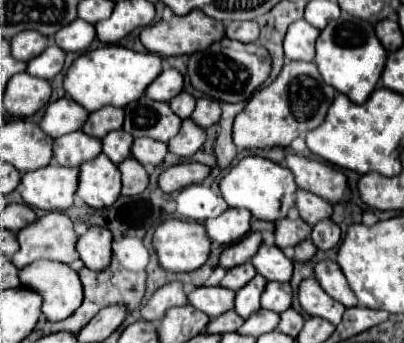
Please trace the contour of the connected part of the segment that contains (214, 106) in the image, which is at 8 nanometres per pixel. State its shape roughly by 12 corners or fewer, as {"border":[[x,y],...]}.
{"border":[[200,98],[192,120],[210,128],[220,120],[220,102]]}

